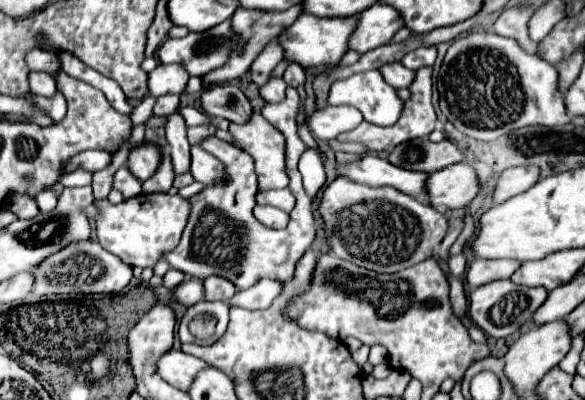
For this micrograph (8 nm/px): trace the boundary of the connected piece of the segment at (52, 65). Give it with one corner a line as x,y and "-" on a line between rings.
32,50
26,60
28,60
28,66
30,66
32,70
46,72
46,74
50,74
52,78
56,78
58,72
60,72
60,68
62,68
58,54
54,56
54,54
48,54
48,52
42,52
42,50

